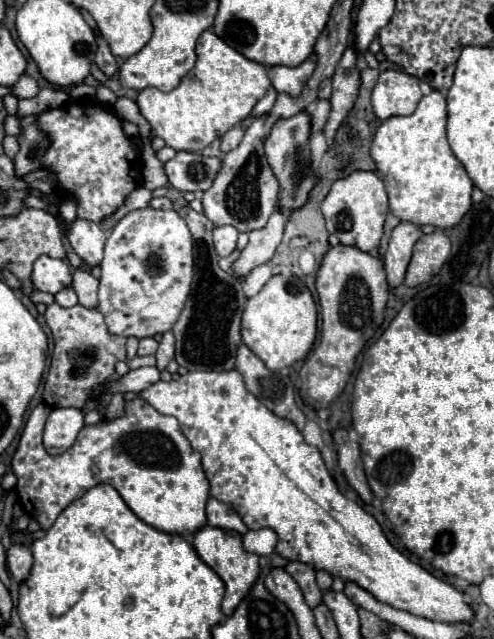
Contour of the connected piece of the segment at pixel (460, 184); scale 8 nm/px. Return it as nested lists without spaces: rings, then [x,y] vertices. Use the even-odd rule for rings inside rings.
[[[431,91],[419,101],[413,115],[385,119],[373,137],[371,157],[385,183],[391,213],[401,221],[447,229],[455,227],[471,207],[473,181],[447,143],[445,123],[445,97]]]

